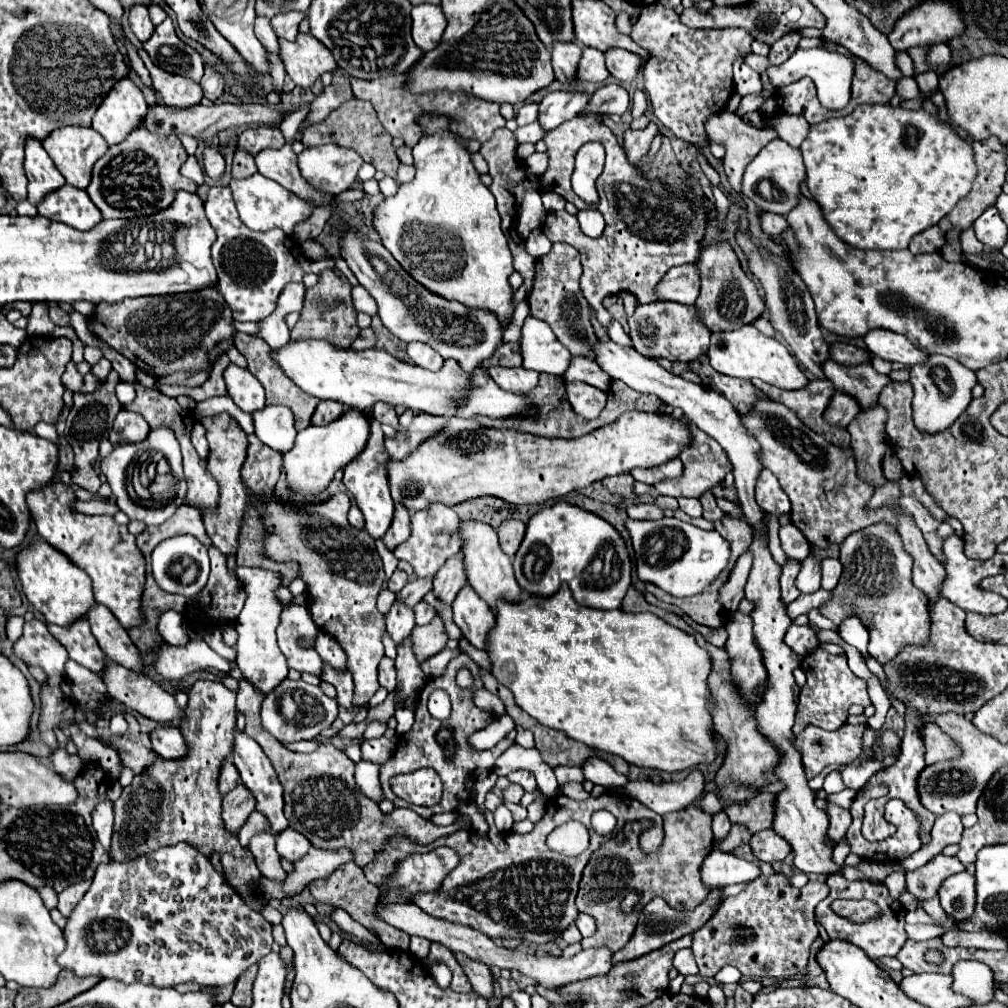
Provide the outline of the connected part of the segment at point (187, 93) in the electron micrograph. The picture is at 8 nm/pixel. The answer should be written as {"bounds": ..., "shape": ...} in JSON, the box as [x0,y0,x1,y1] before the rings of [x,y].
{"bounds":[139,49,203,107],"shape":[[[139,49],[139,55],[141,55],[145,67],[151,73],[153,89],[161,95],[161,99],[165,103],[169,103],[171,107],[189,107],[189,105],[195,105],[195,103],[201,101],[203,91],[201,91],[199,83],[195,83],[191,79],[185,79],[181,75],[173,75],[173,73],[163,71],[161,67],[157,67],[149,59],[145,49]]]}

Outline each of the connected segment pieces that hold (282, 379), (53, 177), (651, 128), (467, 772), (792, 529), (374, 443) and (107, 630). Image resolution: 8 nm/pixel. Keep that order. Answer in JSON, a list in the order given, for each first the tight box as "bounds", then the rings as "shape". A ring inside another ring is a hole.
[{"bounds":[233,333,319,431],"shape":[[[237,333],[235,339],[233,339],[233,343],[235,343],[235,347],[245,355],[245,359],[247,359],[247,369],[249,369],[249,371],[261,381],[261,385],[265,387],[267,405],[285,405],[285,407],[289,407],[289,409],[293,411],[293,415],[295,415],[295,427],[297,427],[297,431],[305,429],[305,427],[309,425],[309,421],[311,421],[311,415],[313,415],[313,411],[315,411],[319,399],[307,395],[305,391],[301,391],[301,389],[277,367],[277,361],[271,357],[273,349],[271,349],[261,337],[253,337],[253,335],[247,335],[247,333]]]},{"bounds":[25,137,65,205],"shape":[[[29,137],[25,143],[25,175],[29,179],[29,201],[33,205],[37,205],[43,195],[59,189],[65,183],[41,141],[33,137]]]},{"bounds":[623,123,659,163],"shape":[[[649,123],[641,131],[633,131],[633,129],[625,131],[625,135],[623,135],[623,149],[625,149],[625,155],[627,155],[627,159],[631,163],[637,163],[641,157],[647,155],[649,145],[651,145],[653,137],[657,135],[657,131],[659,129],[657,129],[655,123]]]},{"bounds":[381,653,515,819],"shape":[[[459,653],[455,659],[449,661],[447,665],[447,671],[441,675],[441,677],[435,677],[431,679],[419,693],[419,701],[417,701],[417,709],[415,709],[415,725],[411,727],[411,731],[407,731],[397,749],[393,751],[393,755],[389,757],[389,761],[381,767],[381,785],[383,785],[383,798],[389,799],[394,803],[395,808],[410,808],[413,809],[421,817],[429,819],[433,813],[447,813],[447,811],[457,811],[459,803],[461,801],[471,801],[473,797],[473,785],[477,781],[477,777],[483,773],[483,771],[491,771],[495,767],[495,759],[511,745],[515,743],[514,740],[504,739],[497,743],[493,749],[485,749],[485,751],[477,751],[469,745],[469,737],[475,733],[475,731],[481,731],[485,729],[491,721],[493,721],[493,715],[487,713],[487,711],[481,711],[479,707],[475,707],[473,703],[473,693],[477,689],[483,687],[483,679],[481,679],[481,667],[471,659],[467,657],[465,653]],[[459,667],[467,667],[471,669],[473,677],[475,677],[475,683],[473,683],[473,689],[459,689],[455,685],[455,673]],[[435,689],[443,689],[449,693],[451,697],[451,715],[447,719],[435,719],[431,717],[431,713],[427,711],[427,699],[429,695],[435,691]],[[421,767],[431,767],[437,771],[437,775],[441,777],[443,781],[443,797],[437,805],[433,807],[423,807],[411,805],[407,801],[398,798],[389,786],[389,781],[393,775],[401,775],[401,773],[413,773]]]},{"bounds":[779,525,809,559],"shape":[[[785,525],[779,529],[779,539],[781,539],[781,547],[787,553],[787,557],[791,559],[805,559],[809,553],[809,543],[807,539],[801,535],[801,531],[795,525]]]},{"bounds":[343,411,393,537],"shape":[[[371,411],[365,413],[369,419],[369,441],[365,445],[365,449],[361,451],[361,455],[357,455],[357,459],[353,459],[347,467],[345,467],[345,475],[343,475],[343,483],[347,487],[347,491],[353,495],[357,507],[361,509],[363,517],[365,517],[365,529],[371,537],[383,537],[387,527],[391,525],[393,519],[393,499],[389,493],[389,477],[385,475],[385,463],[389,463],[389,455],[385,451],[383,445],[383,431],[381,431],[381,423],[377,423],[377,419],[373,419]]]},{"bounds":[87,603,143,671],"shape":[[[95,603],[93,607],[89,607],[87,621],[91,625],[91,631],[93,631],[99,647],[103,649],[103,653],[109,659],[113,659],[115,663],[129,667],[133,671],[143,671],[143,661],[139,657],[137,647],[129,639],[125,627],[121,627],[121,623],[117,623],[115,615],[109,609],[105,609],[105,605]]]}]

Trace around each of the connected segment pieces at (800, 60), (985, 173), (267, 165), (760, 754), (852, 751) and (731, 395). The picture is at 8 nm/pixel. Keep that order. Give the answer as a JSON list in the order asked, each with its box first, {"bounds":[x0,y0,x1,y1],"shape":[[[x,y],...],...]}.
[{"bounds":[761,49,853,111],"shape":[[[797,49],[785,63],[781,63],[777,67],[769,67],[769,71],[765,71],[761,75],[761,81],[763,81],[765,91],[775,93],[781,87],[787,87],[789,83],[793,83],[801,77],[811,77],[815,81],[817,89],[821,91],[821,99],[825,99],[825,107],[829,111],[839,111],[849,103],[849,97],[851,97],[853,59],[847,55],[839,55],[835,51],[831,53],[831,51],[823,51],[823,49]]]},{"bounds":[939,137,1007,233],"shape":[[[989,137],[989,139],[983,139],[983,141],[973,141],[971,147],[973,147],[975,163],[977,163],[977,179],[973,181],[973,189],[969,191],[969,195],[965,195],[965,199],[961,199],[955,205],[955,209],[939,221],[939,227],[945,233],[951,231],[951,229],[959,229],[959,231],[969,229],[973,225],[973,221],[981,215],[981,211],[985,211],[985,207],[995,203],[997,195],[1001,193],[1001,185],[1005,183],[1005,173],[1007,173],[1005,147],[999,143],[999,139],[997,137]]]},{"bounds":[255,105,331,205],"shape":[[[305,105],[299,113],[293,113],[287,117],[287,131],[285,131],[285,145],[281,149],[265,149],[255,155],[255,165],[261,175],[277,181],[285,189],[293,191],[301,199],[307,199],[317,205],[327,205],[331,203],[331,195],[325,195],[321,191],[315,191],[309,187],[309,183],[301,177],[299,167],[297,167],[297,153],[293,151],[293,141],[295,133],[299,129],[299,123],[305,119],[309,113],[309,105]]]},{"bounds":[695,633,779,801],"shape":[[[701,633],[695,635],[695,637],[697,637],[697,643],[703,649],[707,649],[711,659],[713,659],[713,667],[711,667],[711,673],[709,673],[709,705],[711,705],[713,725],[717,727],[717,731],[721,733],[721,739],[725,741],[725,759],[723,759],[721,769],[715,775],[715,783],[719,785],[719,791],[725,799],[745,801],[745,799],[751,799],[753,795],[757,795],[757,791],[755,789],[737,789],[737,783],[747,783],[747,785],[753,785],[753,787],[775,783],[775,777],[769,771],[779,761],[779,753],[763,735],[759,735],[755,719],[753,719],[755,707],[745,705],[743,699],[739,697],[737,689],[733,687],[731,675],[729,675],[727,651],[719,649],[719,647],[713,647],[709,641],[705,641],[705,637]]]},{"bounds":[797,723,866,779],"shape":[[[846,723],[836,731],[825,731],[821,727],[807,727],[797,735],[797,749],[801,751],[801,761],[805,767],[807,779],[813,779],[829,765],[849,765],[853,763],[862,751],[862,737],[866,724],[852,725]]]},{"bounds":[689,355,763,413],"shape":[[[701,355],[701,359],[695,359],[693,363],[689,363],[689,367],[701,377],[703,385],[711,387],[713,391],[717,391],[719,395],[729,399],[729,403],[733,403],[733,407],[739,413],[749,411],[753,401],[759,395],[763,395],[749,381],[743,381],[743,379],[737,379],[737,377],[729,377],[729,375],[721,375],[719,371],[713,371],[713,367],[709,365],[705,355]]]}]

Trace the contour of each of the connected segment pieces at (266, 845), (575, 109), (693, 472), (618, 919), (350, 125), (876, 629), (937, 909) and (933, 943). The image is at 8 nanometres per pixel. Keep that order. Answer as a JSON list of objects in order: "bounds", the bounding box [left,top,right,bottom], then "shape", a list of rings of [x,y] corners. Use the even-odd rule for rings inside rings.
[{"bounds":[249,833,287,883],"shape":[[[271,833],[255,835],[249,841],[249,849],[255,855],[257,867],[267,879],[273,879],[275,883],[283,883],[287,877],[287,871],[281,867],[281,857],[275,851],[275,839]]]},{"bounds":[539,91,589,131],"shape":[[[553,91],[539,105],[539,121],[545,131],[555,129],[563,121],[573,119],[589,105],[589,95],[583,91]]]},{"bounds":[619,423,733,509],"shape":[[[687,423],[687,425],[689,425],[689,429],[691,429],[693,443],[691,443],[689,447],[685,447],[685,449],[681,451],[681,455],[679,455],[681,461],[683,461],[683,467],[685,467],[683,477],[679,477],[679,479],[667,479],[667,481],[663,481],[663,483],[657,483],[649,495],[643,495],[643,497],[639,497],[639,499],[635,499],[635,501],[621,501],[619,507],[625,509],[625,507],[631,505],[631,503],[651,503],[657,495],[701,497],[701,495],[703,495],[705,491],[709,491],[711,487],[723,483],[725,475],[731,473],[731,469],[733,469],[731,463],[729,463],[729,457],[725,455],[725,451],[721,451],[721,445],[719,445],[713,437],[709,437],[709,435],[705,435],[701,429],[693,427],[693,423]]]},{"bounds":[577,795,713,953],"shape":[[[699,795],[685,809],[663,815],[665,843],[657,853],[645,855],[639,849],[641,823],[631,821],[613,839],[603,843],[591,855],[589,865],[585,867],[583,879],[579,883],[577,909],[597,919],[597,933],[589,939],[583,939],[581,943],[583,949],[609,947],[615,953],[621,947],[625,947],[625,943],[631,939],[635,931],[635,923],[639,919],[641,907],[645,907],[645,903],[649,903],[653,897],[663,897],[669,903],[669,907],[685,909],[685,911],[693,911],[693,907],[701,905],[707,899],[709,889],[701,883],[699,865],[713,849],[713,831],[711,831],[711,815],[705,813],[699,805],[701,799],[703,795]],[[631,889],[643,891],[643,899],[641,903],[635,905],[635,909],[629,915],[623,915],[619,903]]]},{"bounds":[303,101,399,177],"shape":[[[357,101],[355,105],[345,105],[337,111],[333,111],[323,123],[311,125],[303,131],[303,145],[305,147],[315,147],[315,145],[325,145],[325,143],[335,143],[341,147],[355,149],[367,163],[375,165],[377,171],[383,171],[389,177],[397,177],[397,167],[399,159],[395,155],[395,147],[391,145],[391,135],[383,129],[383,125],[377,119],[377,113],[369,101]]]},{"bounds":[819,523,929,663],"shape":[[[875,523],[869,525],[853,535],[849,535],[845,539],[845,543],[841,545],[841,557],[839,561],[843,563],[843,575],[839,585],[833,589],[833,599],[823,605],[819,611],[829,617],[835,625],[841,625],[841,621],[849,615],[857,615],[857,617],[867,617],[873,621],[873,629],[869,631],[869,655],[875,657],[879,663],[889,661],[891,657],[897,655],[897,651],[901,651],[901,647],[905,643],[917,643],[917,645],[925,645],[927,637],[929,637],[929,601],[925,599],[923,591],[917,591],[917,587],[913,587],[911,581],[911,565],[913,559],[903,551],[903,543],[897,535],[897,531],[893,527],[889,527],[889,523]]]},{"bounds":[921,894,956,931],"shape":[[[938,894],[933,899],[921,902],[922,908],[938,922],[938,926],[946,928],[948,931],[953,930],[956,922],[951,919],[942,909]]]},{"bounds":[897,937,951,973],"shape":[[[935,937],[935,939],[929,939],[929,941],[913,941],[913,939],[907,939],[907,943],[901,947],[901,951],[897,953],[897,959],[903,963],[903,967],[911,969],[913,973],[921,973],[921,971],[937,971],[937,973],[951,973],[951,965],[929,965],[925,959],[923,959],[923,953],[925,949],[929,947],[937,947],[937,949],[943,949],[941,947],[941,937]]]}]

